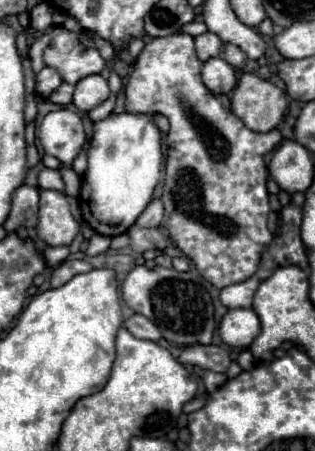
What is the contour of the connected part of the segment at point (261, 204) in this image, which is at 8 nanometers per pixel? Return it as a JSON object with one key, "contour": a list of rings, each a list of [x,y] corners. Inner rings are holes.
{"contour":[[[184,32],[170,34],[166,38],[146,40],[144,50],[140,52],[124,90],[124,110],[126,114],[146,116],[162,114],[170,122],[166,136],[170,162],[166,158],[166,178],[162,204],[166,210],[166,228],[170,240],[196,264],[198,272],[214,284],[218,290],[240,284],[248,280],[260,262],[264,246],[270,244],[272,234],[268,230],[268,168],[264,156],[272,152],[280,142],[280,130],[270,130],[266,134],[252,132],[232,110],[226,96],[214,96],[206,90],[200,80],[202,62],[194,52],[194,38]]]}

